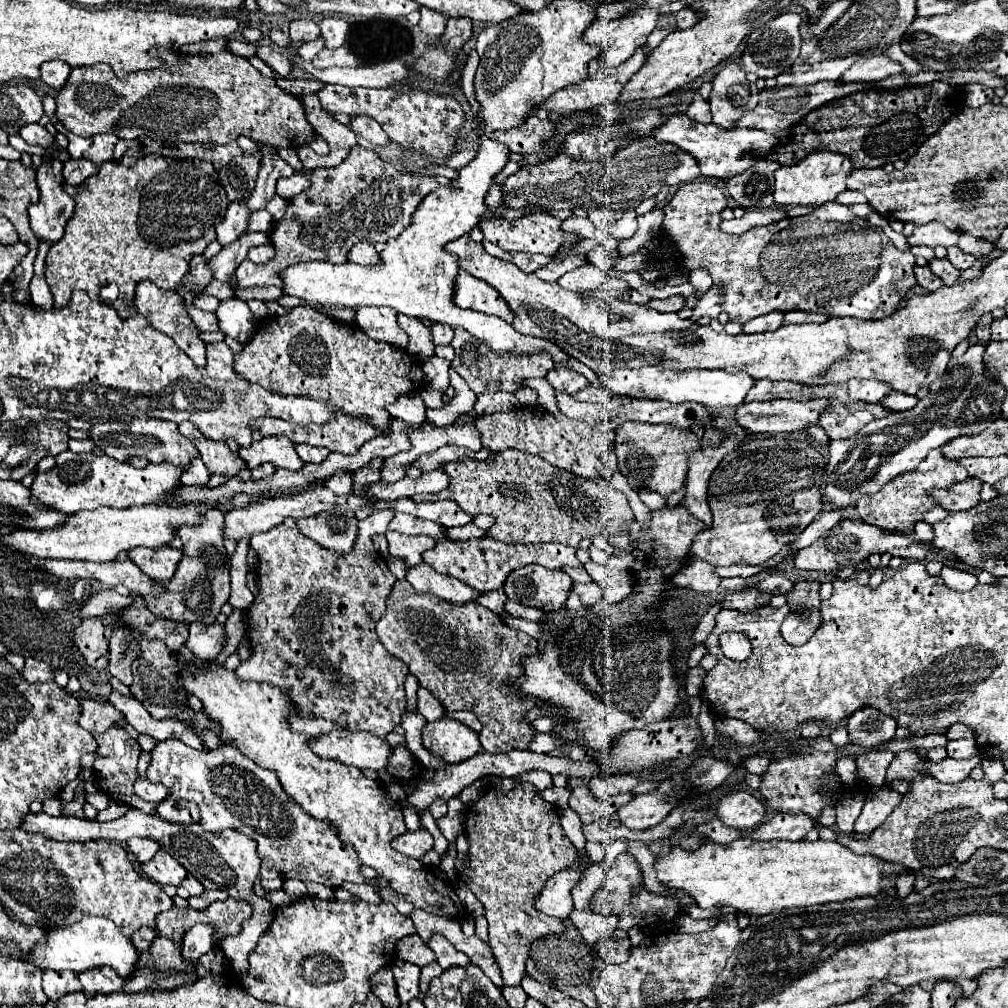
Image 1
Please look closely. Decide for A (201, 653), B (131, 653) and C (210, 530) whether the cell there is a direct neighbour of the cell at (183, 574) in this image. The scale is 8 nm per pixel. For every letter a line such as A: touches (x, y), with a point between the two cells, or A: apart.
A: touches (202, 623)
B: touches (161, 616)
C: touches (204, 553)

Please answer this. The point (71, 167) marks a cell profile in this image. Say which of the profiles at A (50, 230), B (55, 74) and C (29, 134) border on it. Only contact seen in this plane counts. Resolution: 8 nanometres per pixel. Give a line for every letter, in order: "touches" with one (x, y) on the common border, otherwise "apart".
A: touches (61, 173)
B: apart
C: apart

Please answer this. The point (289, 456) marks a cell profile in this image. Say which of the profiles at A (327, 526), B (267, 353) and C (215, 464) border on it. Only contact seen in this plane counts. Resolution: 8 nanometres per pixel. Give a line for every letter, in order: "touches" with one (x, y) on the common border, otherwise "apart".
A: apart
B: touches (284, 435)
C: touches (243, 460)

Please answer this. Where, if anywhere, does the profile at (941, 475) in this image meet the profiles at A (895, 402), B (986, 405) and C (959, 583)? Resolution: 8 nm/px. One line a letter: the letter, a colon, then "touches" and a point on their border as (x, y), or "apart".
A: apart
B: touches (897, 475)
C: apart

